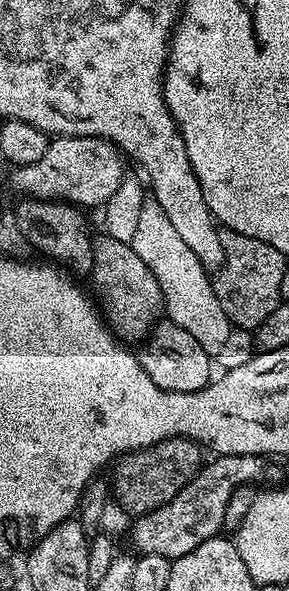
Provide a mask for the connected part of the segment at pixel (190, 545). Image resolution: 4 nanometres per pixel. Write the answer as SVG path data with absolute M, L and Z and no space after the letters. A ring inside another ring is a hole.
M215 456L198 476L190 479L170 503L149 513L139 514L132 525L131 548L137 554L157 553L169 559L190 555L198 543L217 536L224 527L224 513L233 491L244 484L258 485L268 471L267 460L256 456Z

